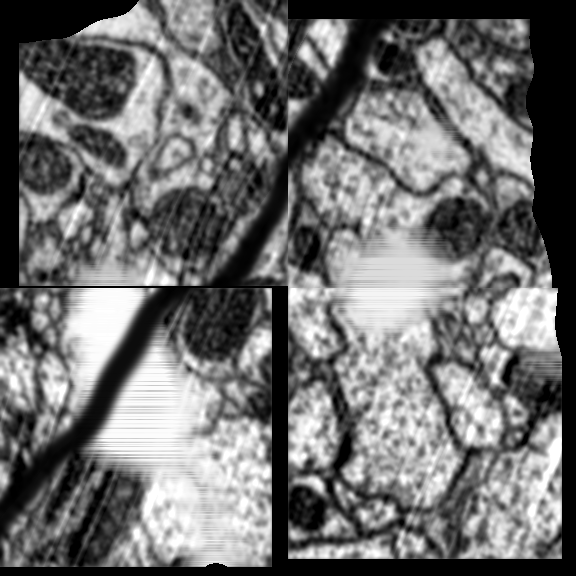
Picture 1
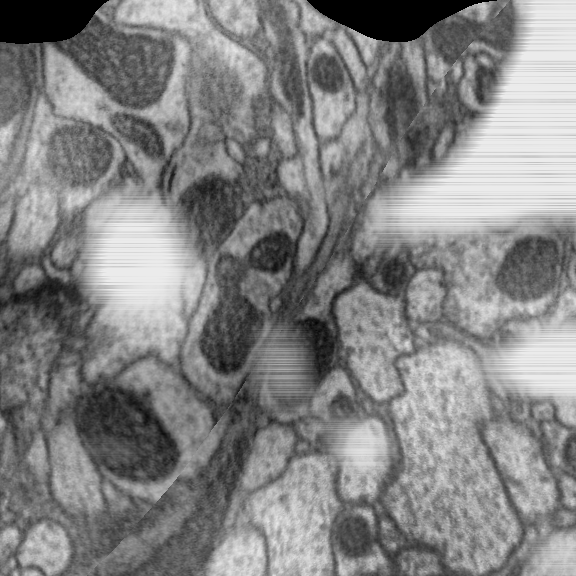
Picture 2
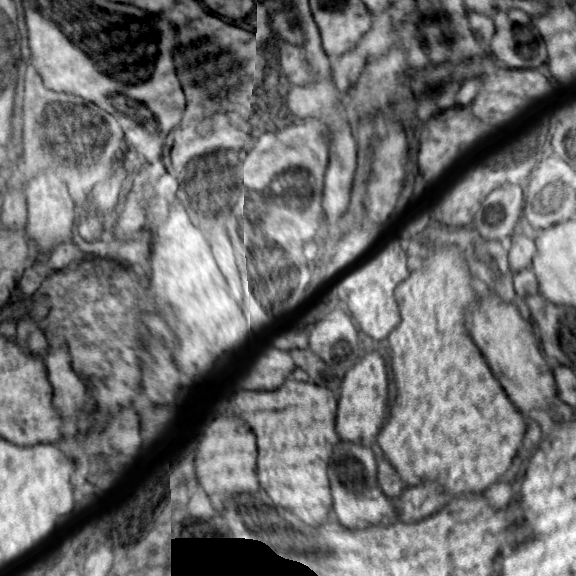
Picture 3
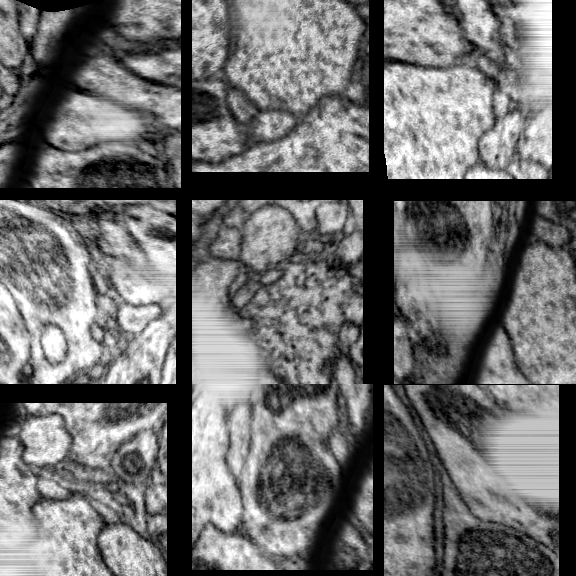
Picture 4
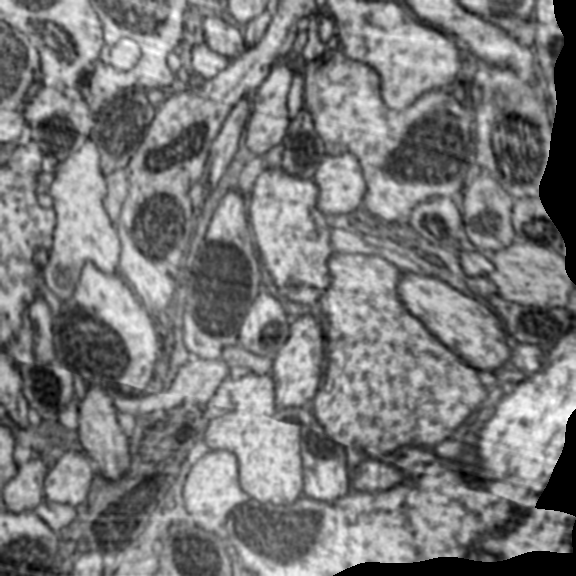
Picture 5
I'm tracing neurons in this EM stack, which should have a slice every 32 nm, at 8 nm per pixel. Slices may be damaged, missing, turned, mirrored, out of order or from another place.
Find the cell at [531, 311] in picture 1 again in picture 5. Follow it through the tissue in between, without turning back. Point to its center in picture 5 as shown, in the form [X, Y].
[535, 276]

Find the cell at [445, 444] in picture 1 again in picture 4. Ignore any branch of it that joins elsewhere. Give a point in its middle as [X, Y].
[296, 45]

